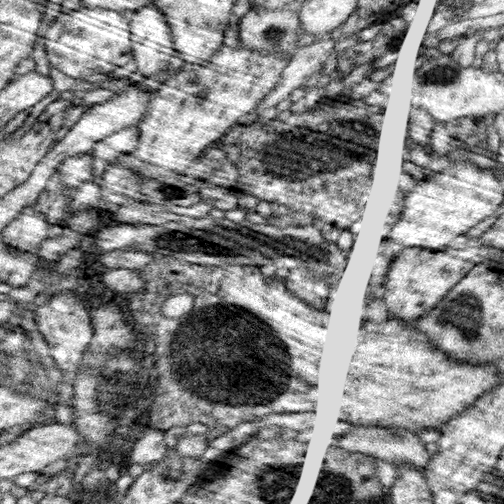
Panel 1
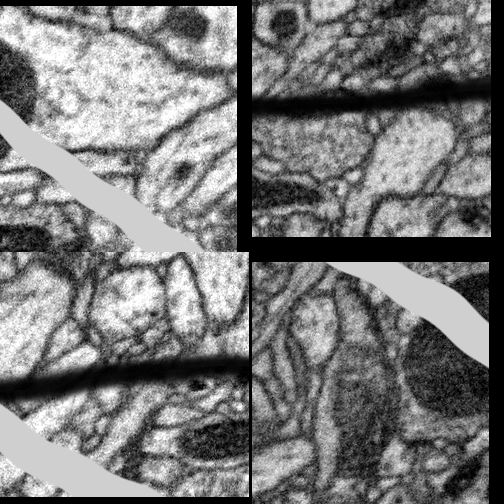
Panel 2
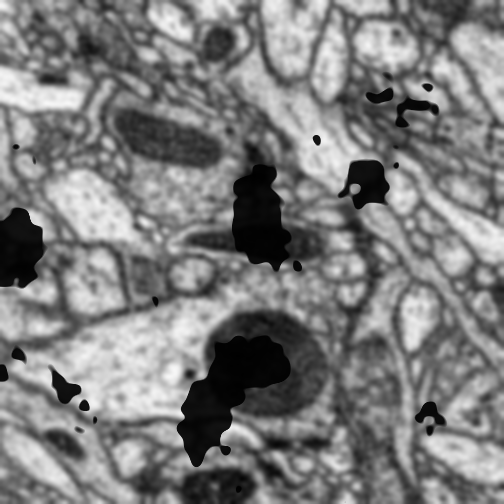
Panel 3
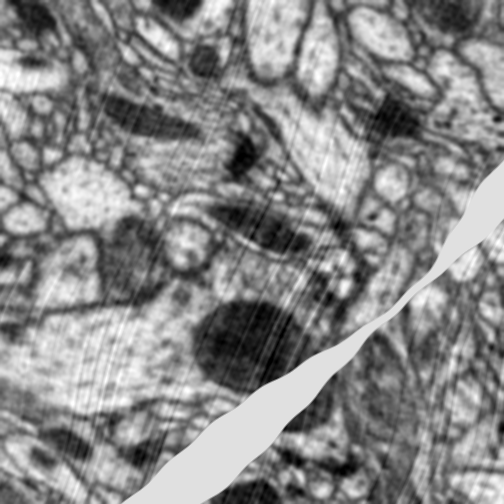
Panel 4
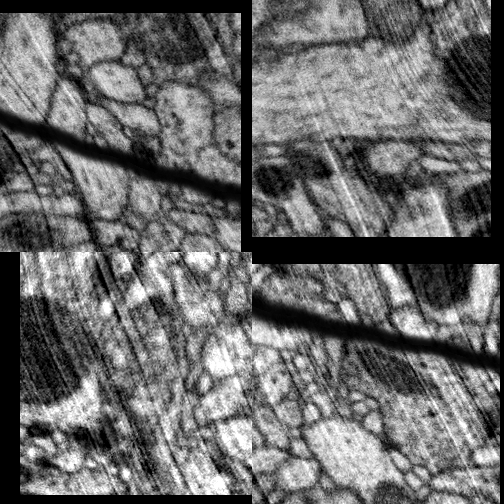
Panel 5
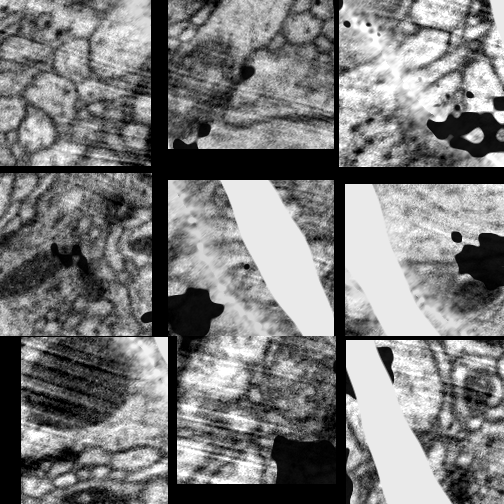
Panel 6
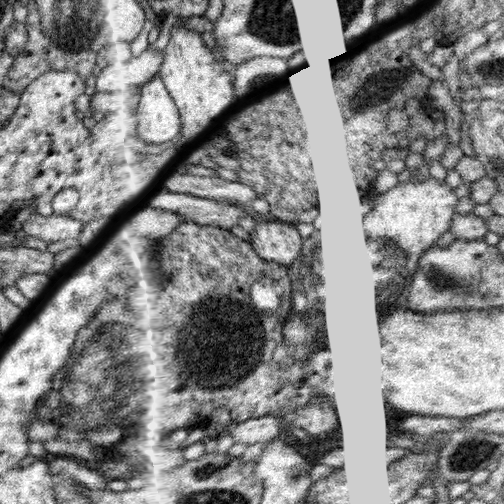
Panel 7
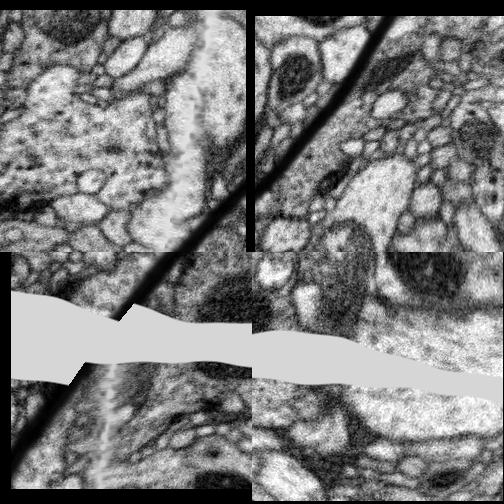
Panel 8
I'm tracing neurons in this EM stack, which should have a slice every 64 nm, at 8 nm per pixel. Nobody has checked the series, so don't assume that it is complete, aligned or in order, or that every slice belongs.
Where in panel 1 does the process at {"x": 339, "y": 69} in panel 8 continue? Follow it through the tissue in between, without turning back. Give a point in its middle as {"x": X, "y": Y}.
{"x": 329, "y": 4}

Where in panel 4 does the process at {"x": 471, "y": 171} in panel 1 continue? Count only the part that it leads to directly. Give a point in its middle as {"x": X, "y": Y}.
{"x": 94, "y": 199}

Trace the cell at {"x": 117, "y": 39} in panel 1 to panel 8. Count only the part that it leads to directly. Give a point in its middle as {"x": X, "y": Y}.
{"x": 127, "y": 57}

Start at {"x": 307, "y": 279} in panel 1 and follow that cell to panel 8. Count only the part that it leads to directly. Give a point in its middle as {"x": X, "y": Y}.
{"x": 289, "y": 235}

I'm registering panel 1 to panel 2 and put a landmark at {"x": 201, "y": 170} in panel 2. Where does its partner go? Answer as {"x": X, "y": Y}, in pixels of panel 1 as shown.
{"x": 490, "y": 459}

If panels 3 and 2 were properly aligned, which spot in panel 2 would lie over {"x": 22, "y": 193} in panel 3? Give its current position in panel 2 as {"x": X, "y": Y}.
{"x": 472, "y": 146}

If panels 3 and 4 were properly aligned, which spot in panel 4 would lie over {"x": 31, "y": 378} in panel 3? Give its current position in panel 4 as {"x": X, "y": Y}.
{"x": 16, "y": 373}

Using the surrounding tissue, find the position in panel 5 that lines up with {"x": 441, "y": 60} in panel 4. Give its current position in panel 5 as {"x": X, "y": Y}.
{"x": 170, "y": 94}

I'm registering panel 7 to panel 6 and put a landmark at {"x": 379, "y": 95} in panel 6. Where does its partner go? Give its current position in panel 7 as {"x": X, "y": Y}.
{"x": 67, "y": 101}

